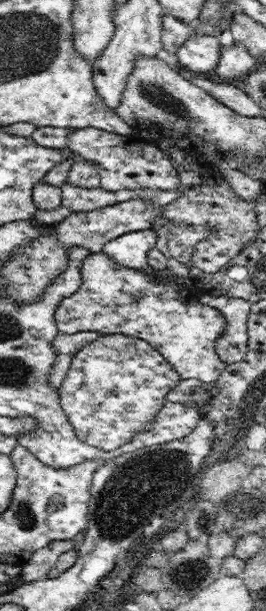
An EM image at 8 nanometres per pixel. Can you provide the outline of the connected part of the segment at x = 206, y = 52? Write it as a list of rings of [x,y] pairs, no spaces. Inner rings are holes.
[[[195,34],[184,44],[177,47],[178,64],[193,73],[203,76],[213,76],[220,57],[221,44],[216,36],[201,36]]]

